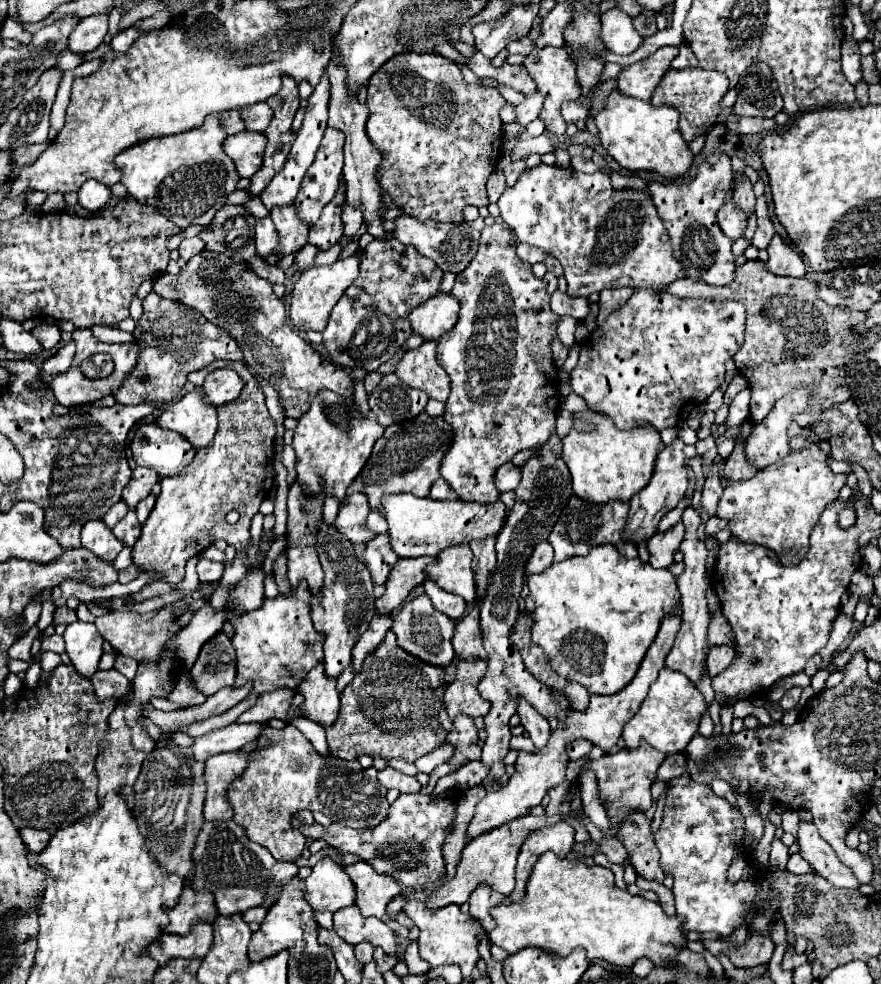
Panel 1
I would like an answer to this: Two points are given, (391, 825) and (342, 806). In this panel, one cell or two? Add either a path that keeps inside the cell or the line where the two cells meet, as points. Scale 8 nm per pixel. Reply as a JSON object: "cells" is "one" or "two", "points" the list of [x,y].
{"cells":"two","points":[[333,821],[357,829],[373,828],[386,818],[387,809],[390,809],[390,804]]}

